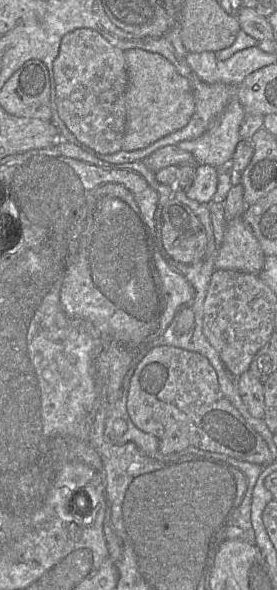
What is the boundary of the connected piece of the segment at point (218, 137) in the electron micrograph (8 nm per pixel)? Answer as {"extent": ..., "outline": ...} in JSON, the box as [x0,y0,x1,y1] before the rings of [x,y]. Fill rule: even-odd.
{"extent":[176,97,246,168],"outline":[[[233,97],[223,112],[201,136],[180,141],[176,146],[192,153],[198,164],[214,168],[229,165],[241,139],[239,129],[246,112],[237,97]]]}

